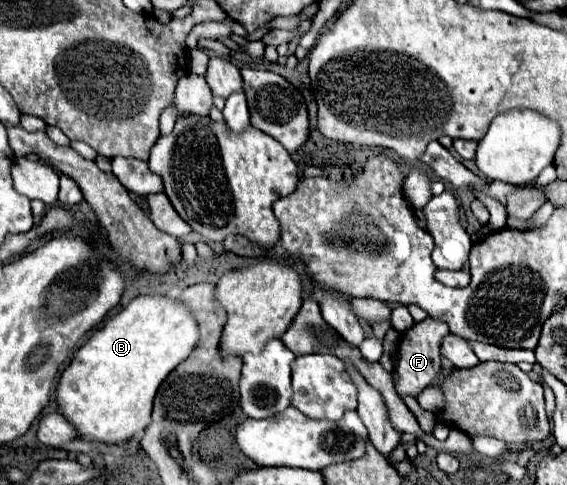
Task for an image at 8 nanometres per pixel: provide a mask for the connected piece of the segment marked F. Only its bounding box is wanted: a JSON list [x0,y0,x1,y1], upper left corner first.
[394,317,448,397]

